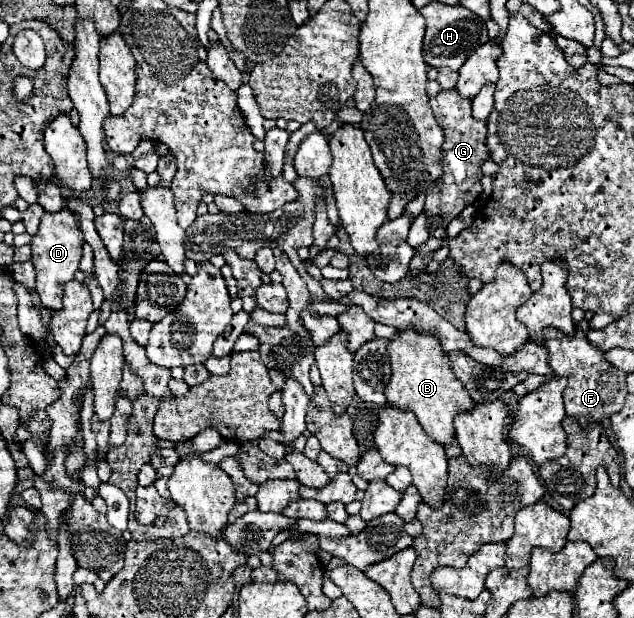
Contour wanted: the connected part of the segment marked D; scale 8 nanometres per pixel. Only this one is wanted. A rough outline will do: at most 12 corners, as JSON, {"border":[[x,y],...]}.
{"border":[[65,206],[33,236],[41,304],[59,310],[79,270],[83,234]]}

